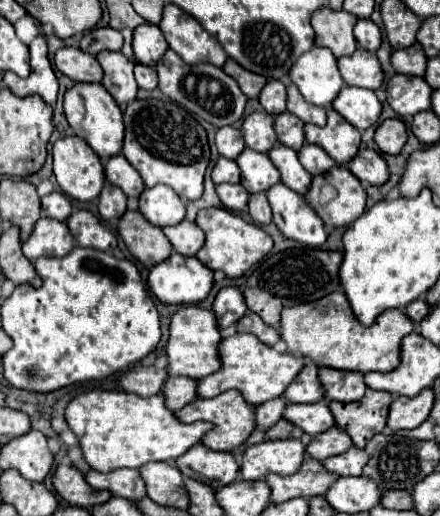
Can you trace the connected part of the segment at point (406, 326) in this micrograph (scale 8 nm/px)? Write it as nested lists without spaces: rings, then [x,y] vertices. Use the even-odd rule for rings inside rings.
[[[334,291],[314,303],[284,309],[278,333],[290,355],[308,357],[318,367],[358,373],[388,373],[400,363],[400,341],[404,335],[412,333],[412,329],[414,323],[400,309],[388,309],[370,327],[358,325],[350,305],[346,303],[346,295],[342,291]]]

